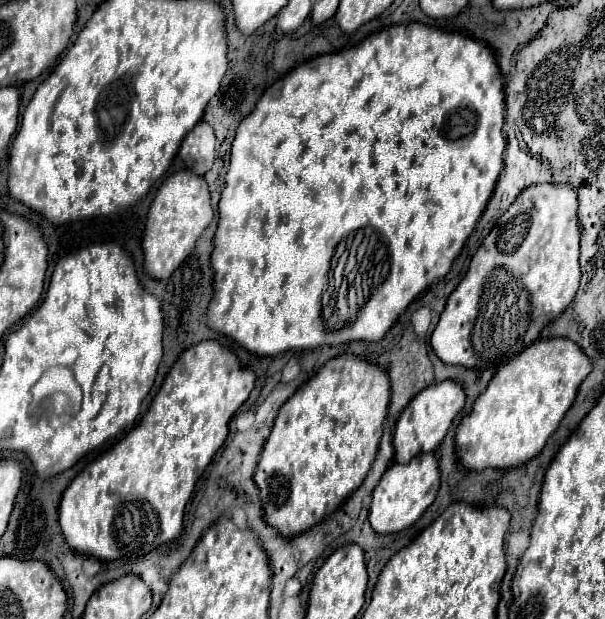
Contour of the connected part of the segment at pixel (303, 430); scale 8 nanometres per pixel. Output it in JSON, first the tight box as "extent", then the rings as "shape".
{"extent":[254,353,388,537],"shape":[[[344,353],[326,361],[322,369],[280,407],[254,475],[268,525],[278,529],[278,533],[284,537],[294,537],[322,521],[342,501],[346,501],[346,497],[352,491],[356,491],[362,485],[378,451],[382,423],[388,413],[388,403],[388,373],[378,365],[372,365],[356,355]]]}

